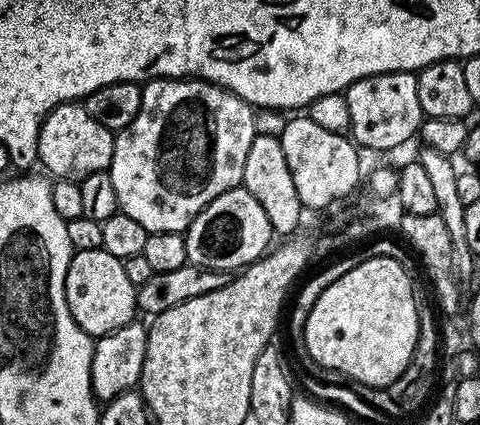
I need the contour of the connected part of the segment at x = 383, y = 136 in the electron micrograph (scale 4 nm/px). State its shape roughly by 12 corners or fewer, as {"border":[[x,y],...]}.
{"border":[[417,72],[381,73],[344,90],[349,136],[366,149],[415,140]]}

